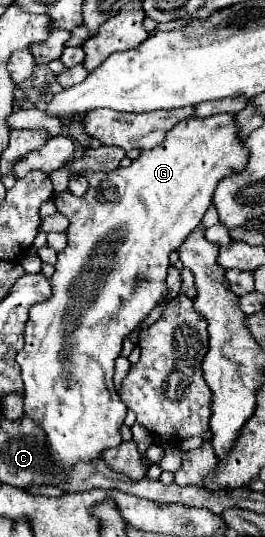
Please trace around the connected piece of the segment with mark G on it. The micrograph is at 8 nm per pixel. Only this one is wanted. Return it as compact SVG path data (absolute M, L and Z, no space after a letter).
M217 114L217 116L209 116L209 118L187 118L181 120L177 126L173 126L169 130L169 134L165 136L165 140L161 144L157 144L153 150L143 150L129 168L117 168L115 172L87 172L85 178L89 182L89 188L85 192L85 196L77 198L71 192L59 192L53 196L53 202L57 206L57 212L63 214L65 218L69 218L69 244L63 252L57 254L57 264L55 264L55 274L51 276L51 288L53 294L49 300L35 304L29 310L29 322L25 326L25 346L23 350L17 354L17 362L23 370L23 382L25 382L25 416L33 418L39 426L43 426L45 434L47 434L47 442L49 442L49 454L53 456L53 474L67 474L69 470L73 470L73 466L79 460L95 460L101 456L101 452L109 446L119 446L121 444L121 434L119 434L119 426L125 420L127 414L127 406L121 402L121 398L115 392L113 386L113 368L115 368L115 358L121 352L121 342L127 338L127 334L141 322L145 320L145 316L155 308L155 304L159 302L159 298L163 296L163 292L167 290L165 286L165 274L169 268L169 252L176 251L183 240L201 224L207 208L211 206L211 198L213 192L217 188L217 184L221 182L221 178L227 178L231 174L237 174L241 170L245 170L245 162L249 162L249 150L245 150L245 144L239 138L239 126L235 122L233 114Z

